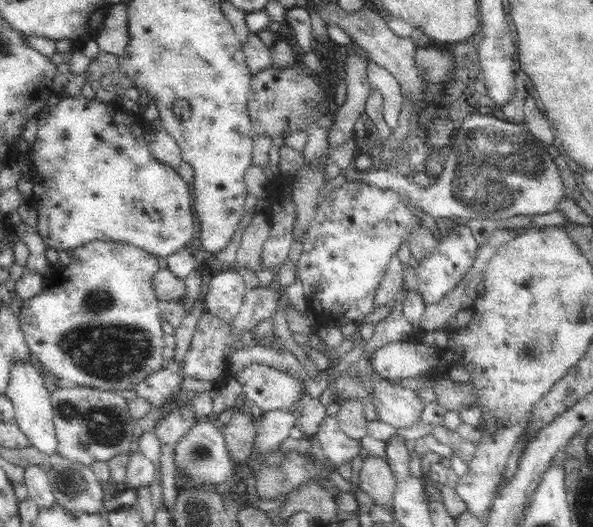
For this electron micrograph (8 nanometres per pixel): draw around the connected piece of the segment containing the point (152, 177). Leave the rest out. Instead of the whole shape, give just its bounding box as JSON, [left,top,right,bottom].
[26,97,194,257]

